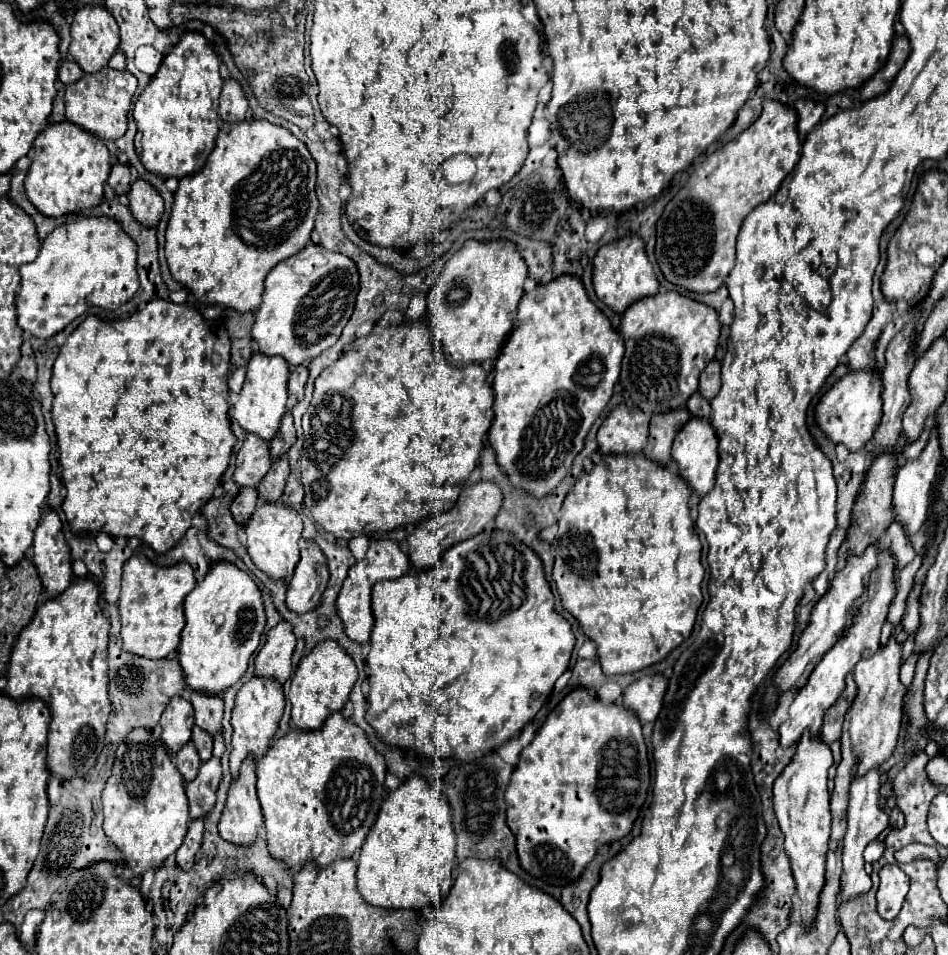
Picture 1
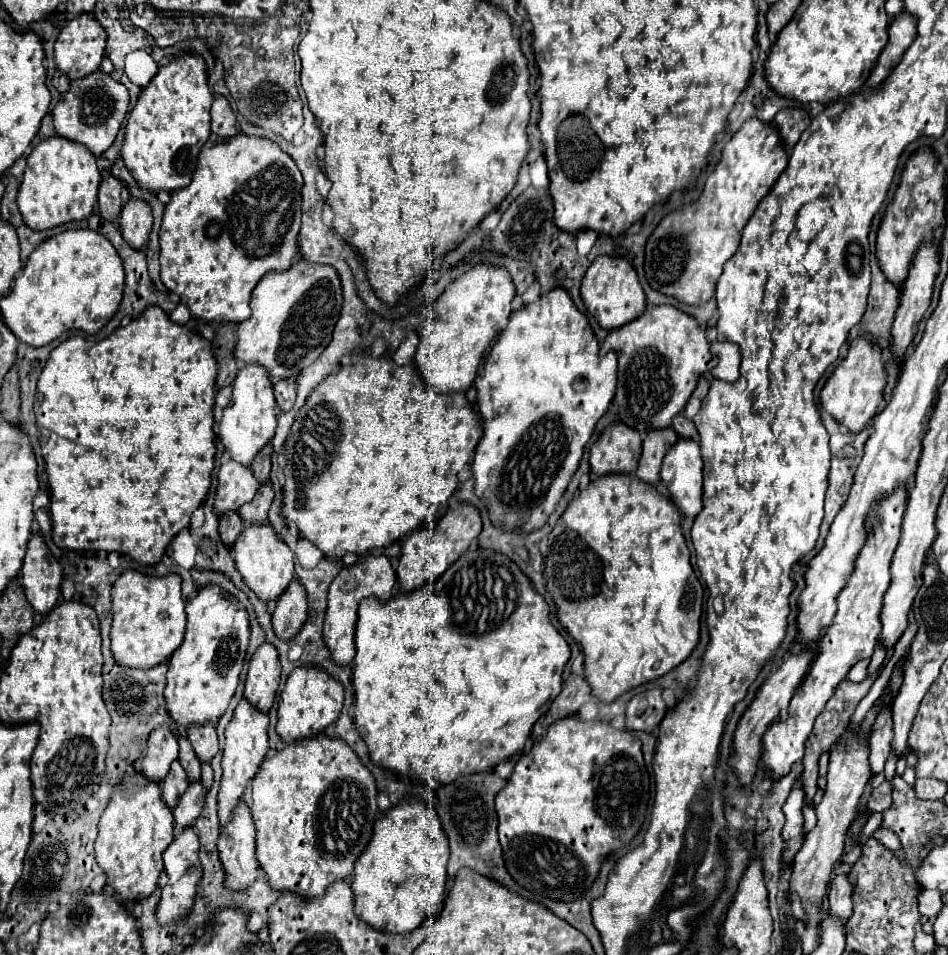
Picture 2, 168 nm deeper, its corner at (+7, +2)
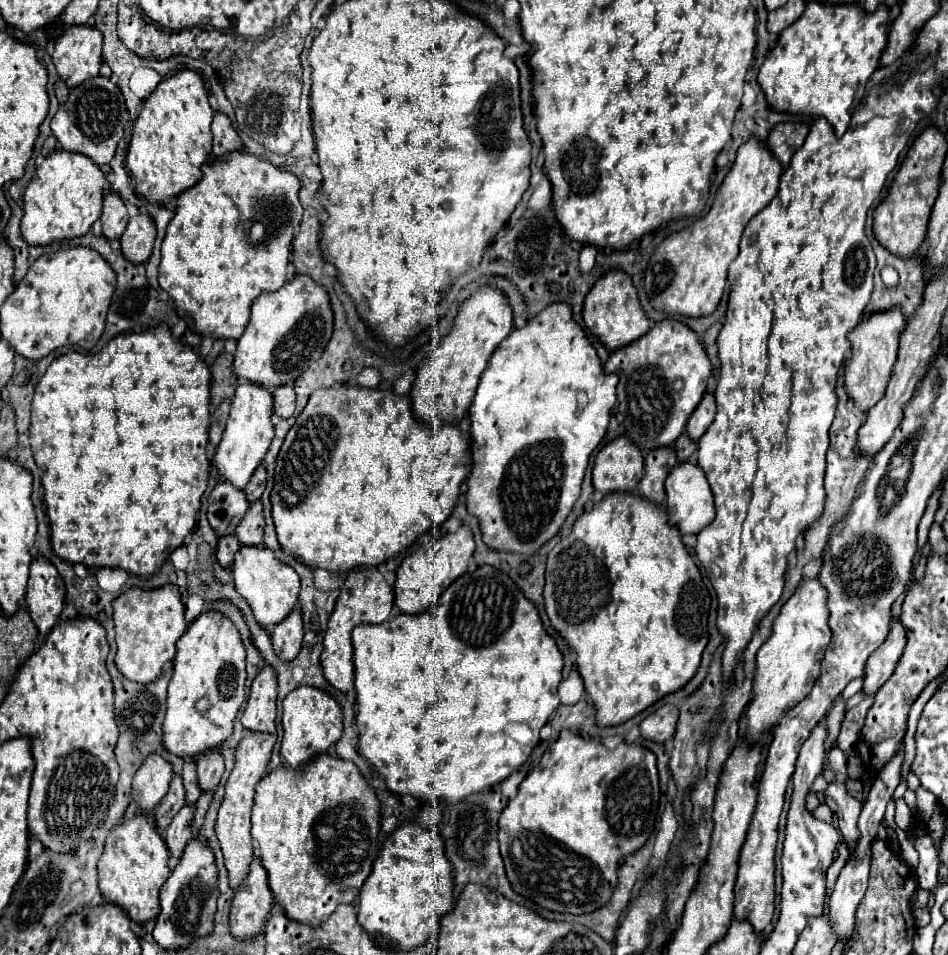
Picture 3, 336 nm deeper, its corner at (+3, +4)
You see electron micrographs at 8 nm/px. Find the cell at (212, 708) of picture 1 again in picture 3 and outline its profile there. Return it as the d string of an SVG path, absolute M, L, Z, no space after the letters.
M207 751L207 755L199 755L199 759L195 759L197 763L197 779L199 779L199 787L203 791L215 791L221 775L223 775L223 757L221 753L215 751Z

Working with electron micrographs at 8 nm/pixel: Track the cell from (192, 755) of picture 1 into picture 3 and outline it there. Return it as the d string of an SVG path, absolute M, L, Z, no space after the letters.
M175 775L169 785L169 793L159 801L157 811L153 811L155 823L159 831L163 833L167 825L173 821L173 817L179 813L179 809L185 805L185 791L183 791L183 777Z

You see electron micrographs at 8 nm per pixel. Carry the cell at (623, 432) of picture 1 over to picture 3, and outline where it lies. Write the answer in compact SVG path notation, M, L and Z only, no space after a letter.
M625 435L609 441L595 457L593 487L607 495L613 491L635 491L643 477L643 453L631 447Z

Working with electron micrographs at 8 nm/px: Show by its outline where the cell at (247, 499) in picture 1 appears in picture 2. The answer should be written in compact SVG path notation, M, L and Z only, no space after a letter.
M231 513L231 517L219 519L219 535L221 535L221 541L225 547L233 547L241 529L243 529L243 521L239 521L237 513Z

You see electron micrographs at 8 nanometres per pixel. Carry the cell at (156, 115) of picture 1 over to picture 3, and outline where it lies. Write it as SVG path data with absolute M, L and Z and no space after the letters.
M179 69L169 79L163 79L157 89L143 101L139 117L133 125L127 169L131 177L135 177L135 193L147 197L151 203L165 203L169 197L177 197L185 189L193 187L201 179L201 165L211 155L211 121L213 109L209 105L209 93L197 71Z

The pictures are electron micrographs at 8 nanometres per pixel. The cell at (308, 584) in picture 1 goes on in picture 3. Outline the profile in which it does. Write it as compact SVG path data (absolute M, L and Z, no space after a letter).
M299 609L291 611L291 615L287 615L287 619L283 619L283 623L277 623L273 627L271 641L273 641L277 655L283 661L295 659L295 655L301 649L301 641L303 641L303 619L301 619Z

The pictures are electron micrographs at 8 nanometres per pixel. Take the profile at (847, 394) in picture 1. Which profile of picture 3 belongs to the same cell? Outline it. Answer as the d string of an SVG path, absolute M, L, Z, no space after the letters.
M899 307L891 309L891 311L883 311L883 313L871 313L869 317L865 317L851 333L849 333L849 341L851 341L851 349L853 355L845 365L845 393L849 395L849 399L853 401L853 405L857 409L861 409L863 413L867 413L883 395L887 389L887 383L891 379L891 371L897 359L897 349L899 349L899 335L905 329L905 321L903 315L899 311Z

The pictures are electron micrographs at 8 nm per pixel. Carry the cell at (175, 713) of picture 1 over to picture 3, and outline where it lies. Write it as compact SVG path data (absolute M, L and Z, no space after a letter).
M149 755L133 777L131 797L139 809L151 811L167 793L169 781L173 779L171 761L161 755Z

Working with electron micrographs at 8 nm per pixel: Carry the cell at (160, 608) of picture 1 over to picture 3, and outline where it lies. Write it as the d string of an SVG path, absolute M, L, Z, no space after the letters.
M171 583L149 591L141 587L131 587L113 601L113 609L115 609L113 621L117 631L115 665L131 681L137 683L153 681L163 671L163 665L175 657L177 651L175 645L187 629L185 605L181 601L179 587Z

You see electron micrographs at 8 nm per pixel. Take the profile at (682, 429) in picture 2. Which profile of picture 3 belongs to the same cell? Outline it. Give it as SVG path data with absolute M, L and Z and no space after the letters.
M683 433L683 435L675 441L675 451L677 451L677 459L679 459L679 461L687 461L687 459L691 459L691 455L697 451L697 443L695 443L687 433Z

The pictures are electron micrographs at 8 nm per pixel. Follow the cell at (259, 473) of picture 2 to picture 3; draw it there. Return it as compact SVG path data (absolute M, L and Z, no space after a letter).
M259 465L259 467L255 469L255 475L251 477L251 481L249 481L247 487L245 487L245 493L247 493L249 503L257 501L257 499L263 495L263 491L265 491L265 481L267 481L267 469L265 469L265 465Z

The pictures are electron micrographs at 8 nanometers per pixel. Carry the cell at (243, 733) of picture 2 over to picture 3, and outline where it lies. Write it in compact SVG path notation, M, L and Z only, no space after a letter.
M245 731L245 737L239 741L235 749L235 767L225 783L225 797L219 807L217 825L215 825L217 839L225 857L225 867L229 871L231 887L237 887L243 883L249 871L249 863L253 859L253 841L251 841L249 829L251 829L251 807L253 807L253 797L255 797L255 785L265 775L275 741L277 741L277 735Z

